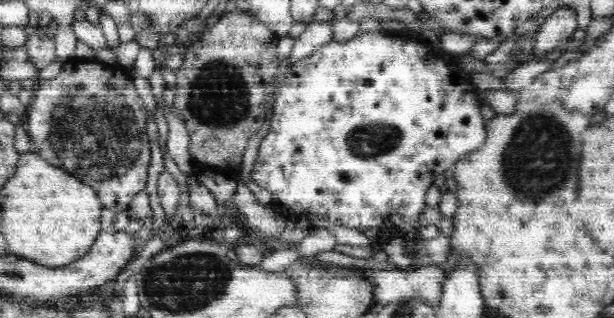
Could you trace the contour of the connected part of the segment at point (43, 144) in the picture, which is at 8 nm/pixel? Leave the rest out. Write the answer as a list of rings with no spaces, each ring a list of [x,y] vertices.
[[[69,57],[61,60],[60,73],[50,80],[38,80],[24,126],[37,148],[36,153],[69,175],[76,175],[98,193],[103,208],[116,213],[129,209],[134,196],[146,189],[151,148],[146,130],[147,112],[141,106],[132,76],[126,69],[108,66],[98,59]]]

